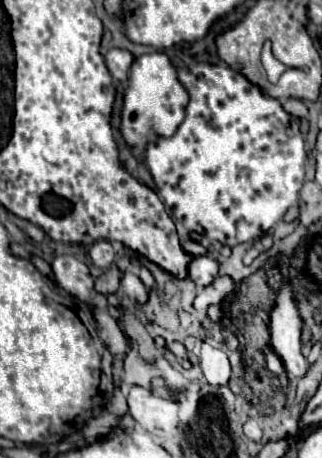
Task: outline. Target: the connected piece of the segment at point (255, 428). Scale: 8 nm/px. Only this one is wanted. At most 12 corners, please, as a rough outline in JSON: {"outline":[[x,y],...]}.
{"outline":[[249,419],[243,431],[251,441],[261,441],[261,427]]}

